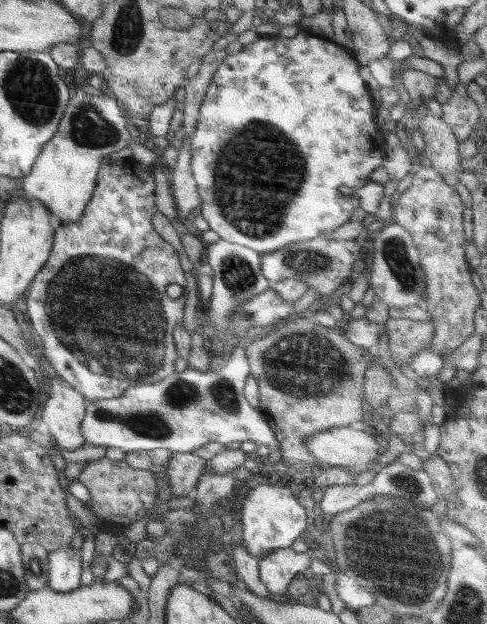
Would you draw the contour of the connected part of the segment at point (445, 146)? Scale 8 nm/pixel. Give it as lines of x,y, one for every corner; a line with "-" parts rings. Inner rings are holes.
426,114
419,122
424,134
424,157
430,160
432,168
440,174
458,174
462,157
458,152
457,138
452,128
438,116

